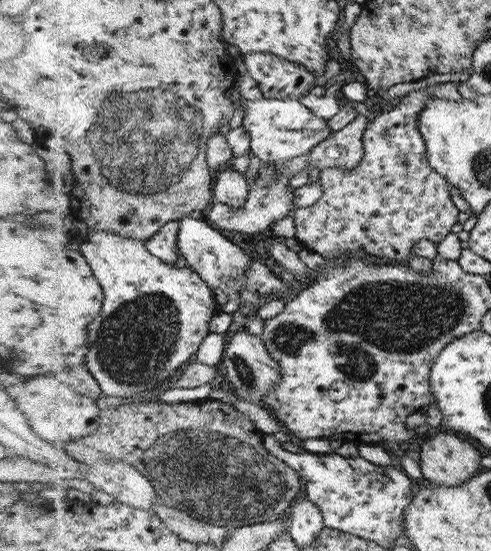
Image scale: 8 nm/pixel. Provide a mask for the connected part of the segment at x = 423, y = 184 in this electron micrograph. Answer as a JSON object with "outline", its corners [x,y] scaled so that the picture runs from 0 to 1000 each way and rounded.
{"outline":[[[927,149],[874,152],[866,163],[833,167],[829,174],[821,174],[804,200],[768,209],[764,221],[752,221],[737,249],[741,283],[731,301],[719,309],[654,307],[648,323],[660,348],[654,359],[637,374],[613,376],[599,383],[599,403],[607,416],[601,432],[613,441],[615,450],[644,457],[666,472],[695,468],[699,461],[731,465],[731,454],[737,452],[745,465],[823,477],[857,436],[870,434],[894,443],[902,432],[912,430],[923,410],[933,407],[935,385],[919,367],[912,327],[878,301],[870,261],[849,236],[849,220],[874,180],[939,183],[939,178]]]}

